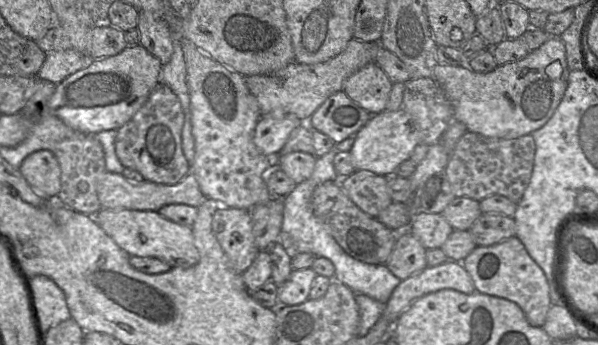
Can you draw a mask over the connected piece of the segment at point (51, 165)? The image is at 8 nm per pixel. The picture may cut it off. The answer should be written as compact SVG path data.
M49 150L29 154L22 161L19 171L29 185L44 197L57 196L60 191L61 169Z

